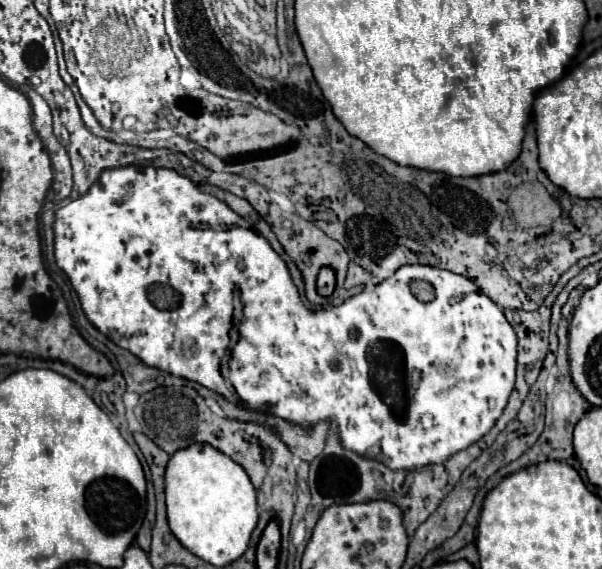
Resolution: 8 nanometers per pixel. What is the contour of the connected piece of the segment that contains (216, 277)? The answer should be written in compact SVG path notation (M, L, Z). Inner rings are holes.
M140 166L110 168L110 170L102 172L102 176L96 180L96 184L92 184L92 188L84 196L80 196L80 198L72 200L70 204L56 210L54 254L56 254L58 266L70 278L88 320L102 334L108 334L114 344L118 344L120 348L126 348L132 354L140 356L140 360L144 360L144 364L152 364L160 370L168 370L174 376L196 380L202 386L206 386L206 388L210 388L210 390L214 390L214 392L218 392L218 394L226 396L228 400L234 400L242 406L270 408L276 416L284 418L284 420L292 420L292 422L302 424L302 426L312 426L318 420L336 422L344 448L354 450L354 452L364 454L364 456L376 456L380 462L388 464L388 468L392 468L392 470L416 470L416 468L422 468L426 464L444 462L448 456L452 456L452 454L468 448L476 440L480 440L480 436L484 436L494 426L496 418L500 418L500 414L502 414L502 410L508 402L508 396L514 388L516 344L518 344L518 340L516 340L516 334L514 334L510 322L506 320L502 308L498 304L494 304L470 278L466 278L462 274L454 274L454 272L444 270L444 268L436 268L436 266L410 264L410 266L398 268L390 278L378 282L372 290L362 290L360 294L348 298L344 304L340 304L336 308L314 312L314 310L308 310L302 304L296 286L292 284L292 276L288 272L286 262L276 254L276 250L268 244L268 240L264 240L264 236L260 236L256 230L244 228L244 226L248 226L248 222L242 216L238 216L234 210L230 210L218 198L202 192L192 180L178 174L176 170L154 168L154 166L148 166L148 168L140 168ZM412 280L432 280L436 292L438 292L436 298L428 304L420 302L410 292L410 282ZM154 282L170 284L182 296L180 306L174 308L174 310L154 308L146 298L146 288ZM236 284L242 292L242 312L244 312L244 316L242 316L240 326L238 326L238 340L230 348L228 330L232 326L232 290L234 290Z

